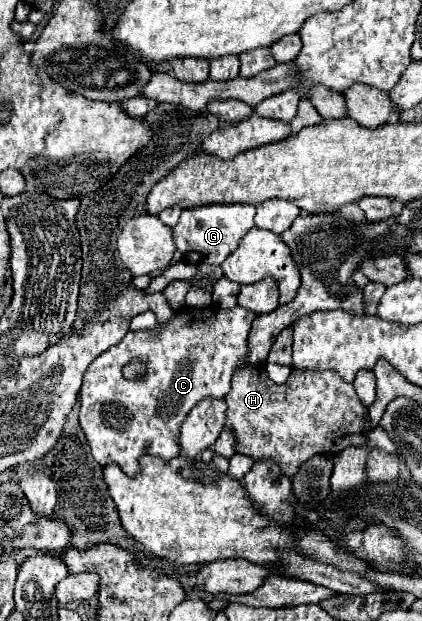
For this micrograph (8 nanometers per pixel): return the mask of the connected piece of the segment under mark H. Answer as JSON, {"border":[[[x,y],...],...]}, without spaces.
{"border":[[[264,365],[260,367],[242,367],[236,369],[232,377],[232,389],[224,397],[228,403],[226,411],[226,427],[230,427],[236,435],[236,451],[260,459],[276,459],[284,475],[294,477],[302,463],[306,463],[314,455],[336,455],[344,447],[364,447],[364,423],[368,415],[368,407],[358,399],[352,383],[346,383],[336,375],[336,371],[300,371],[294,369],[284,385],[276,385],[268,375]]]}

